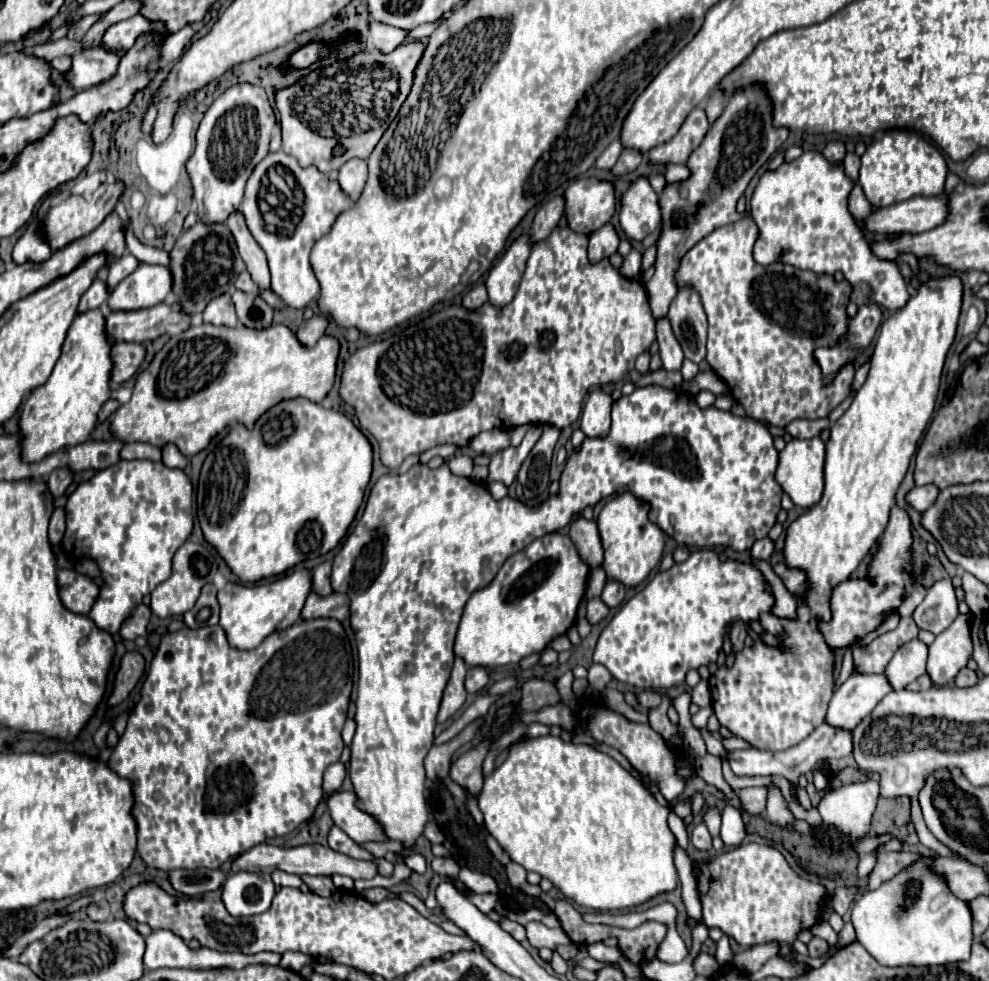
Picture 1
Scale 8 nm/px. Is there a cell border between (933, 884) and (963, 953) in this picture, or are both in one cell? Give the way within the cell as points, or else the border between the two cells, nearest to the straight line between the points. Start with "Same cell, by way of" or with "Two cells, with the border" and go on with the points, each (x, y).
Same cell, by way of (924, 910), (960, 950)

